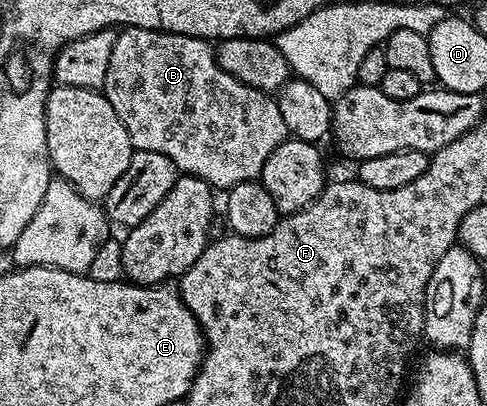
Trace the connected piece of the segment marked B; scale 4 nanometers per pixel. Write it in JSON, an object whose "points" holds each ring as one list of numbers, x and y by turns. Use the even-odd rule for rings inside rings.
{"points":[[140,26,120,29,115,36,113,53,109,56,109,72,105,72,101,92,109,100,109,104,113,104,113,112,117,112,117,116,121,116,121,124,125,124,125,132,129,132,129,140,135,150,161,152,165,156,169,156,169,160,173,160,176,171,205,180,212,188,219,189,220,186,220,191,223,192,242,182,256,181,262,175,265,160,269,160,271,153,289,137,278,101,272,95,249,88,245,84,241,84,241,80,229,76,229,72,225,72,217,64,215,46,208,39,195,38,191,34,168,34,161,30,146,30]]}

